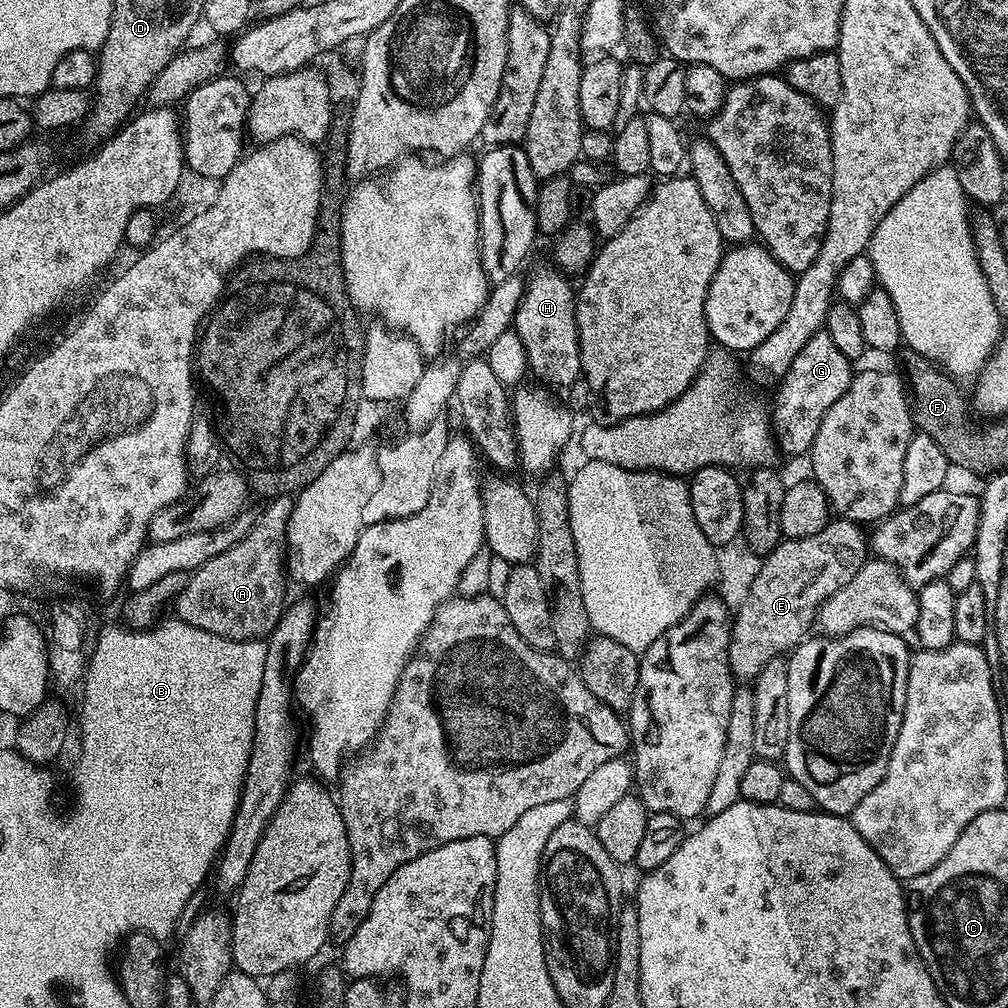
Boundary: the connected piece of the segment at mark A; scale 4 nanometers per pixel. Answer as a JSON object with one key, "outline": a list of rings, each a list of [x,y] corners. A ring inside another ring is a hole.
{"outline":[[[291,495],[269,499],[268,504],[252,522],[252,528],[217,557],[210,558],[201,568],[192,572],[186,586],[178,593],[174,601],[175,619],[185,620],[198,630],[218,634],[231,640],[259,640],[267,637],[272,627],[280,620],[286,607],[284,584],[286,585],[286,541],[288,538],[288,519],[292,513],[294,500]]]}

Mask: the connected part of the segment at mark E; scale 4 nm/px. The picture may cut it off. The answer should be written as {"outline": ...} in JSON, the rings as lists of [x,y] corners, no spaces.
{"outline":[[[833,519],[818,534],[810,534],[810,538],[781,539],[774,551],[763,557],[744,602],[733,615],[728,647],[733,677],[751,681],[769,661],[791,653],[809,635],[808,627],[817,623],[826,598],[834,590],[842,590],[869,556],[869,537],[852,520]]]}

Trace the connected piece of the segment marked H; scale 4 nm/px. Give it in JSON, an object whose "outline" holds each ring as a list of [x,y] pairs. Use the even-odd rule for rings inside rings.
{"outline":[[[540,268],[532,277],[527,277],[514,319],[514,330],[526,349],[529,373],[533,377],[536,375],[541,385],[557,384],[564,390],[582,376],[576,325],[577,289],[574,284],[572,288],[568,281],[571,279],[563,271],[552,268]]]}

